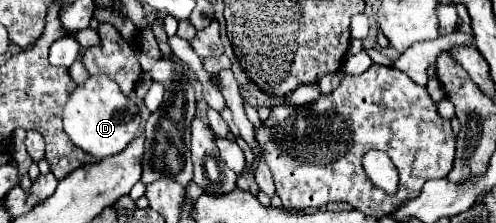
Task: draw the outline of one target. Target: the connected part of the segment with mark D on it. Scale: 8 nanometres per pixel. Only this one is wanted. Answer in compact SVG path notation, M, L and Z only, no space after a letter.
M104 75L90 77L84 85L78 85L66 103L62 117L64 131L70 137L70 141L98 159L120 153L136 137L142 121L136 103L124 97L118 85Z

